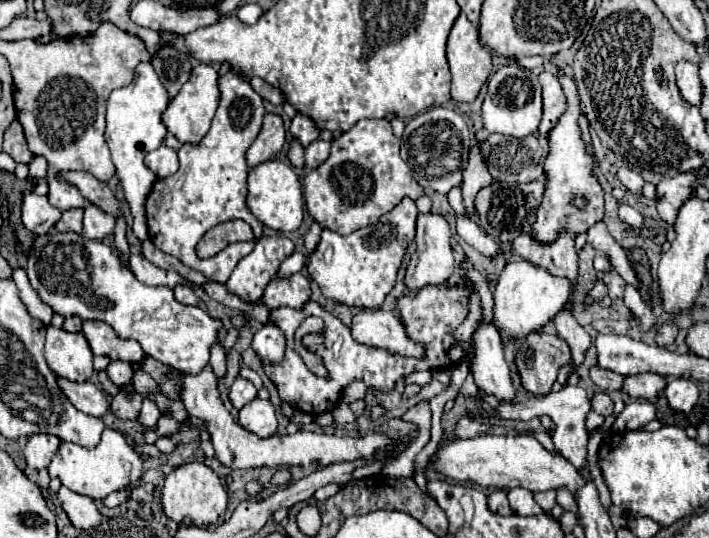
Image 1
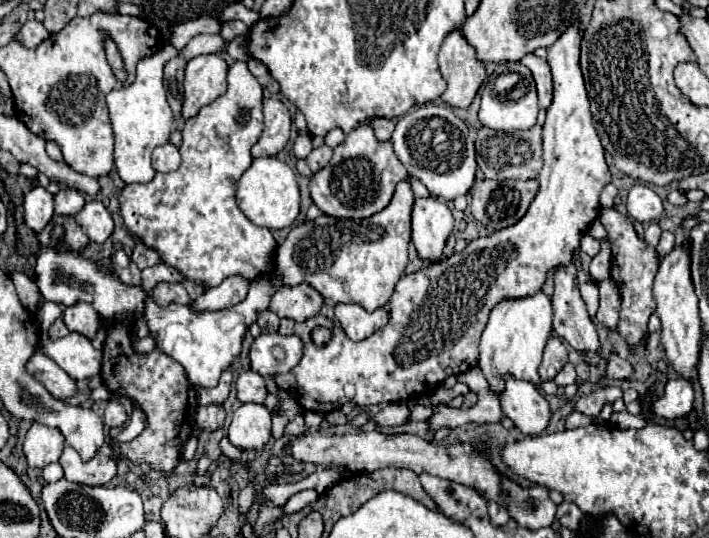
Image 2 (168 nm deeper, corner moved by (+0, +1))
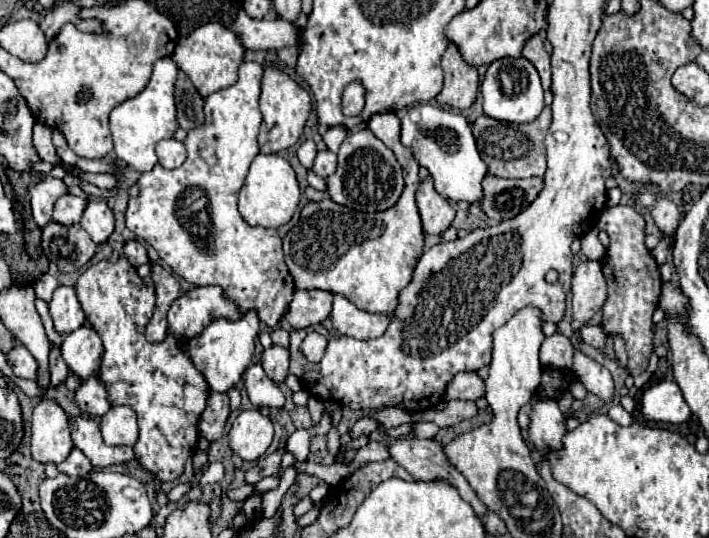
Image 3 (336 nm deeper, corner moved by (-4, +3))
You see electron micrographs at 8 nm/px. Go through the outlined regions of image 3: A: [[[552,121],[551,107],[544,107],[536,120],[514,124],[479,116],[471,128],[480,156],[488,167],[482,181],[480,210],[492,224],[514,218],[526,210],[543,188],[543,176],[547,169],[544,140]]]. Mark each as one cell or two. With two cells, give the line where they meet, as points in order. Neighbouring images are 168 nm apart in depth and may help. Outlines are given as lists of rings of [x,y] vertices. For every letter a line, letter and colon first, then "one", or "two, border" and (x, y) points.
A: two, border (487, 175), (491, 174), (507, 178), (542, 177)

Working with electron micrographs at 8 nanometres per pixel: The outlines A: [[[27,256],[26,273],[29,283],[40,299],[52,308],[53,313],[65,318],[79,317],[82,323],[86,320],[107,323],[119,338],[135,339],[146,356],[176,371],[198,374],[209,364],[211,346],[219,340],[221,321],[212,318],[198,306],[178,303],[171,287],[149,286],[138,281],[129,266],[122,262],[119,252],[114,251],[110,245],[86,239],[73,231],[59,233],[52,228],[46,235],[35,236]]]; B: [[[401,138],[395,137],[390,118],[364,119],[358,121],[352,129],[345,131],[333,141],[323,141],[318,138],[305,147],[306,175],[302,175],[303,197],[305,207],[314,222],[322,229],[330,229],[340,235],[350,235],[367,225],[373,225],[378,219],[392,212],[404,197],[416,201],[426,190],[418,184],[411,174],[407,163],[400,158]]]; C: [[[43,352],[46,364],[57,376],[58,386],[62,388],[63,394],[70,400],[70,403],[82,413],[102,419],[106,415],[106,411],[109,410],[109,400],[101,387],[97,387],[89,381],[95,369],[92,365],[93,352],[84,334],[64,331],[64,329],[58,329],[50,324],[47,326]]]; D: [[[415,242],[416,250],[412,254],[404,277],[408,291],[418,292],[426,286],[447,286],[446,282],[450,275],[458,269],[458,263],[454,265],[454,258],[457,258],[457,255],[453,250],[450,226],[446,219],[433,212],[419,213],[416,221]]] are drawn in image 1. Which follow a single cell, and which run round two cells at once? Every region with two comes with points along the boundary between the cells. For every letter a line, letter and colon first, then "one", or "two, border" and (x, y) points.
A: one
B: two, border (331, 142), (327, 157), (316, 168), (308, 171)
C: two, border (58, 378), (67, 378), (73, 382), (88, 381)
D: one

